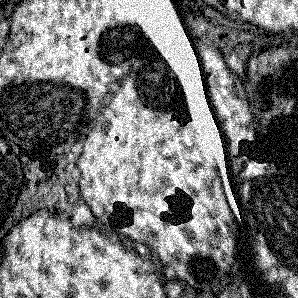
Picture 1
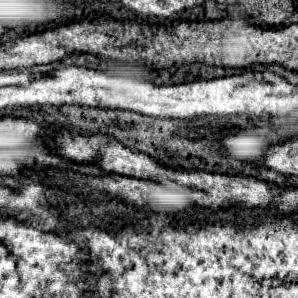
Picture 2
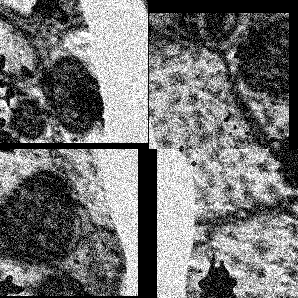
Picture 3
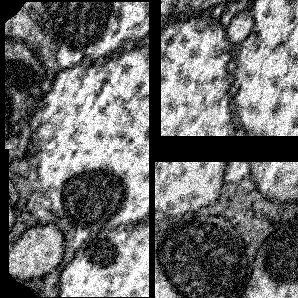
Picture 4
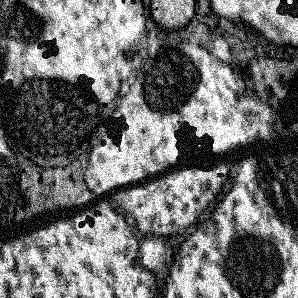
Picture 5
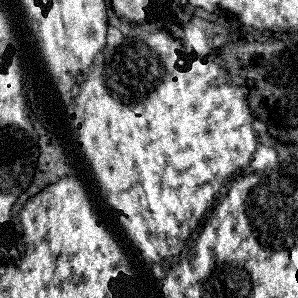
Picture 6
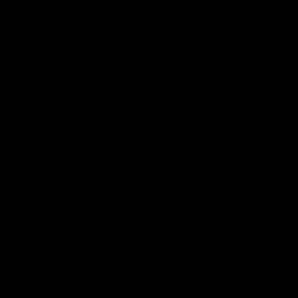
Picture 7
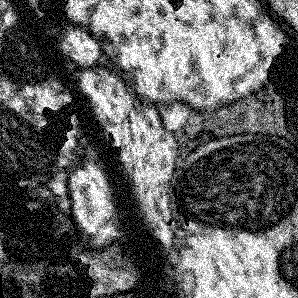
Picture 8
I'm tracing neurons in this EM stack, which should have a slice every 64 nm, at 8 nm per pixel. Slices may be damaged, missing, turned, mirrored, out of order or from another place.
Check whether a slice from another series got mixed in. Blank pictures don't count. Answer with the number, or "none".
2

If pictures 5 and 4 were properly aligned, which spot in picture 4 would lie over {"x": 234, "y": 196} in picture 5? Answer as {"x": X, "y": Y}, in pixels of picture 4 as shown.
{"x": 130, "y": 38}

